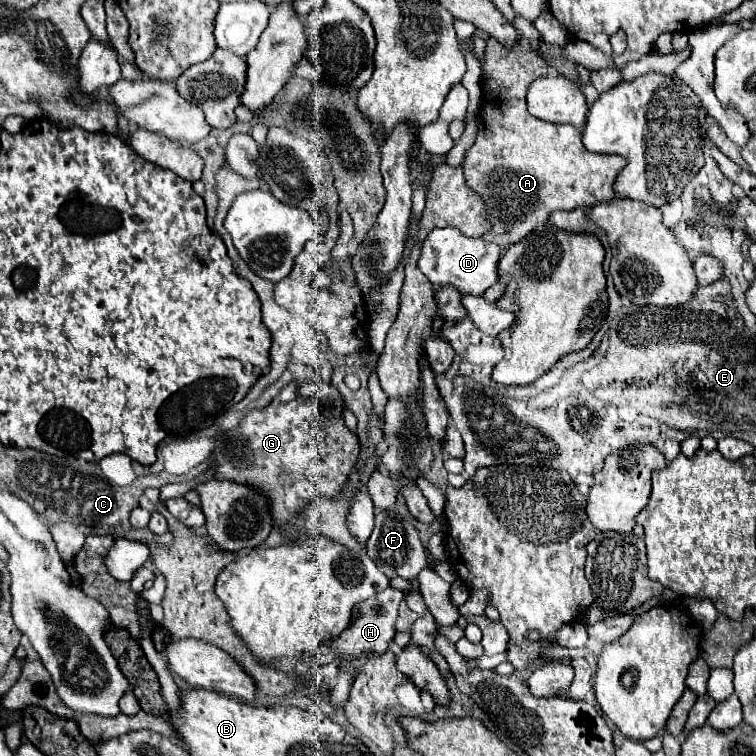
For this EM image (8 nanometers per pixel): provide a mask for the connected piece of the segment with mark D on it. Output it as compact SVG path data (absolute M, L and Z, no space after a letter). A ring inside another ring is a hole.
M447 226L437 228L423 240L419 270L437 286L455 286L461 294L483 296L489 286L499 280L497 264L501 258L501 246L495 242L485 242L483 238L469 238L459 228Z

